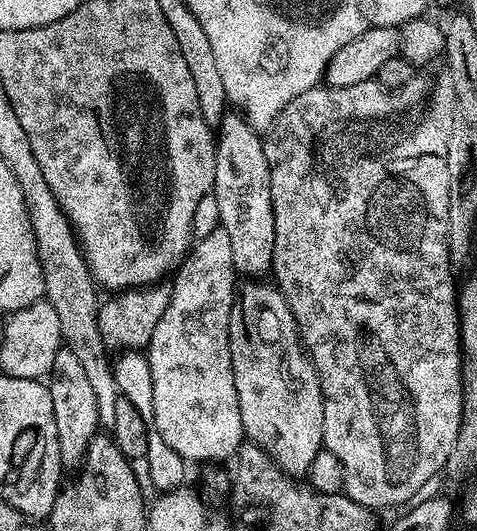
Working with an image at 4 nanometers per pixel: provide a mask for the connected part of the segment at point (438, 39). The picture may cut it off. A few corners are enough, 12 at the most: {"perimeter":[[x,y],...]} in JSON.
{"perimeter":[[425,16],[369,26],[331,56],[324,85],[347,88],[380,75],[398,53],[409,63],[444,51]]}

